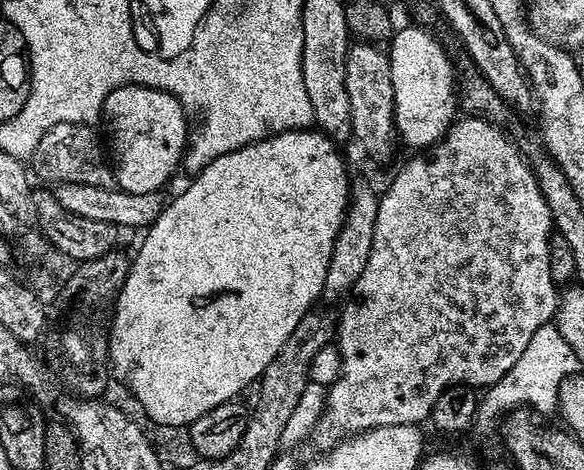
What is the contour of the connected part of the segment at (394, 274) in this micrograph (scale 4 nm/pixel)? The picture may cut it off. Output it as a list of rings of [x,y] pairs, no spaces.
[[[470,116],[460,117],[452,122],[451,129],[432,146],[422,152],[415,152],[411,159],[396,172],[387,186],[387,191],[379,194],[377,224],[373,224],[373,249],[365,263],[365,272],[357,280],[355,289],[346,299],[339,322],[337,318],[337,345],[341,352],[343,367],[341,376],[326,391],[325,405],[321,415],[321,426],[331,434],[354,436],[364,434],[373,428],[385,428],[389,424],[414,426],[423,424],[431,417],[437,396],[450,386],[470,386],[486,388],[492,386],[521,357],[521,352],[529,345],[529,339],[537,328],[548,325],[559,307],[559,294],[553,276],[549,276],[549,240],[553,233],[549,204],[541,196],[541,188],[533,176],[527,159],[519,152],[514,141],[510,142],[494,122]]]

